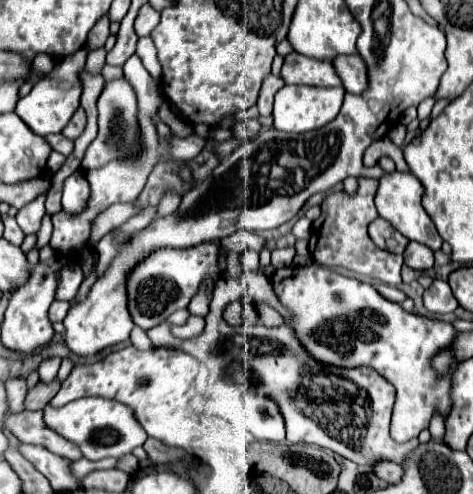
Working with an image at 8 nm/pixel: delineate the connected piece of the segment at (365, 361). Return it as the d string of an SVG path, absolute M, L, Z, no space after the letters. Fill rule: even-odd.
M279 268L273 274L273 286L279 300L295 314L293 330L315 360L345 368L373 366L381 376L389 378L397 390L391 416L391 434L397 442L419 436L429 426L435 410L443 416L449 412L451 374L437 380L429 364L429 358L455 338L449 322L409 314L399 304L385 300L371 284L329 268Z

